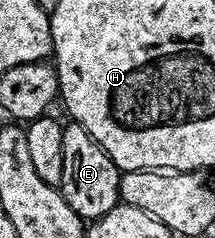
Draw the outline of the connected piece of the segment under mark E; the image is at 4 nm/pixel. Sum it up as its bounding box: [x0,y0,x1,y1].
[61,121,123,220]

